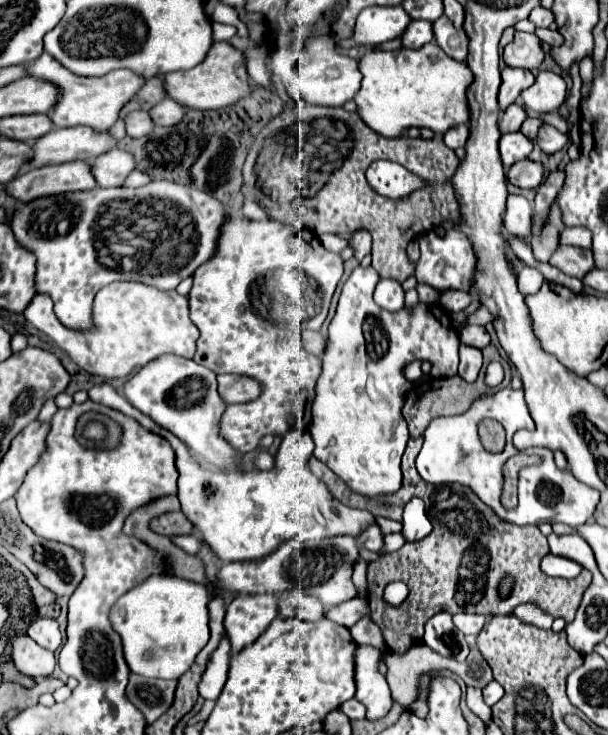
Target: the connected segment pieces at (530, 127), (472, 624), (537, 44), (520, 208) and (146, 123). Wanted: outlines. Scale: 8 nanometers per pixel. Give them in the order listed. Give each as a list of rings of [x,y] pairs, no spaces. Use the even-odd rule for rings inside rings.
[[[527,119],[527,121],[523,121],[523,125],[521,125],[519,131],[521,131],[527,139],[535,139],[539,125],[541,125],[541,119]]]
[[[457,613],[453,615],[453,625],[465,635],[477,635],[483,629],[487,617],[485,615],[471,615],[471,613]]]
[[[517,31],[513,41],[503,49],[503,61],[509,67],[523,67],[523,69],[537,69],[543,61],[541,41],[535,33],[521,33]]]
[[[509,195],[505,229],[515,237],[527,237],[533,229],[533,205],[519,195]]]
[[[133,111],[125,117],[125,129],[129,137],[143,137],[151,133],[151,119],[147,117],[147,111]]]

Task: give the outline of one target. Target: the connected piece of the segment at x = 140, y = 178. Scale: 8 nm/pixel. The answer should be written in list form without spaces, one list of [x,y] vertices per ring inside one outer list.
[[[131,171],[131,175],[127,175],[127,179],[125,179],[125,187],[141,187],[141,185],[145,185],[145,183],[149,183],[151,181],[151,177],[147,177],[145,173],[139,173],[139,171]]]

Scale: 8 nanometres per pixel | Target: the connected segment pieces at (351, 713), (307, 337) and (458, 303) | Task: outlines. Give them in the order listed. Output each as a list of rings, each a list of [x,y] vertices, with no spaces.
[[[347,701],[347,703],[343,705],[343,713],[345,713],[349,719],[365,719],[363,707],[361,707],[361,703],[357,703],[357,701]]]
[[[303,331],[301,333],[303,337],[303,347],[309,351],[309,353],[315,353],[315,355],[321,355],[327,347],[327,337],[323,337],[321,333],[315,333],[315,331]]]
[[[451,289],[451,291],[445,291],[443,297],[441,297],[441,305],[447,307],[451,313],[459,313],[463,309],[467,309],[471,305],[473,297],[471,293],[467,291],[459,291],[459,289]]]

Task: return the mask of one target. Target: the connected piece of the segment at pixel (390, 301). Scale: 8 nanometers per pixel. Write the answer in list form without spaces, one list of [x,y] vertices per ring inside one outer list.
[[[381,279],[377,283],[377,289],[373,293],[373,299],[379,307],[387,309],[387,311],[399,311],[405,305],[405,293],[401,289],[401,283],[391,281],[391,279]]]

